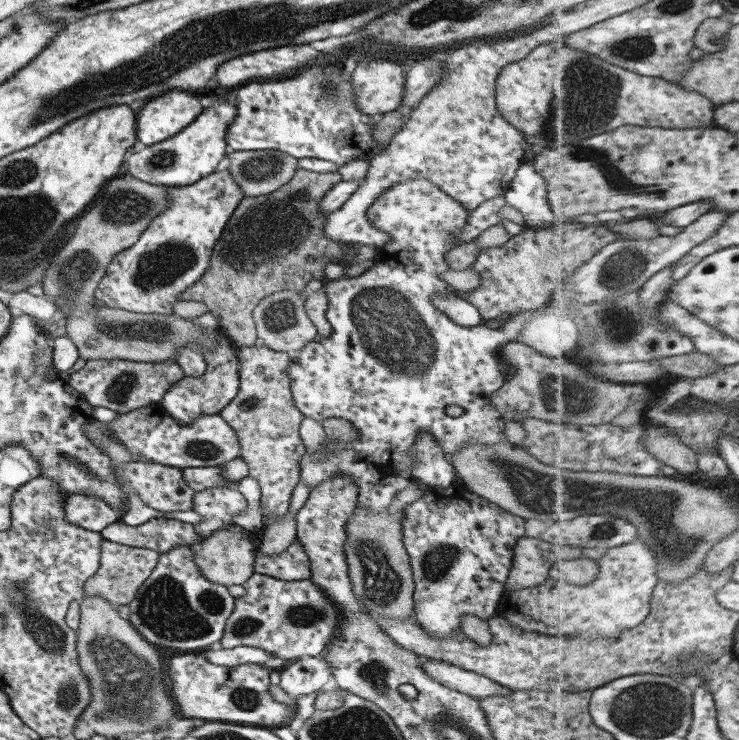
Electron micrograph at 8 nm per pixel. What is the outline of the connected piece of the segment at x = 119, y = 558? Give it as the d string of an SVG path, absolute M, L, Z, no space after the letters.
M102 539L99 569L84 581L85 596L100 595L115 607L120 607L134 598L138 587L152 574L159 559L159 553L144 547L126 546Z

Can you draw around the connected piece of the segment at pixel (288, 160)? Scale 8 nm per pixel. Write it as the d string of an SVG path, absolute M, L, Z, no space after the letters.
M279 150L230 152L223 164L245 197L270 194L290 182L299 159Z

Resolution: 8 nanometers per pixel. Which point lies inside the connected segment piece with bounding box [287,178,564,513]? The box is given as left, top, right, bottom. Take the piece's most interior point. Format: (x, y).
(393, 361)

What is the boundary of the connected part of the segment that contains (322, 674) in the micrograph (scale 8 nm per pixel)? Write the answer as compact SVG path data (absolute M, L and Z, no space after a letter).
M320 655L304 656L289 662L280 669L280 685L284 692L298 700L304 694L320 691L333 676L329 662Z

